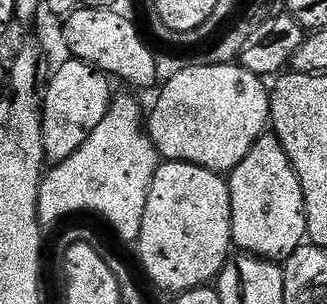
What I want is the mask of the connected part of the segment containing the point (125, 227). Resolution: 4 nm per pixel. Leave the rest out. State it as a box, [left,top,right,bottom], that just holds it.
[38,97,160,243]

